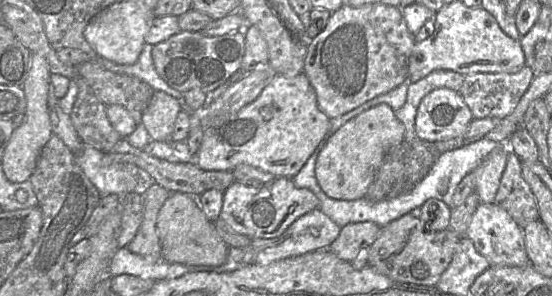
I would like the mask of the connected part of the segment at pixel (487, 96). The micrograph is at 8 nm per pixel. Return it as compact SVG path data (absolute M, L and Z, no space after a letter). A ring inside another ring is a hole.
M524 66L517 73L475 73L464 76L460 89L474 119L495 118L501 120L510 115L518 105L534 78L533 71Z

